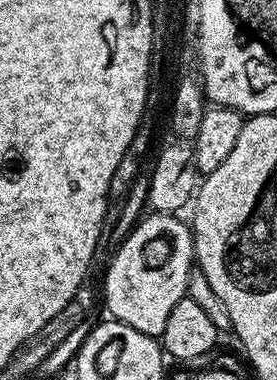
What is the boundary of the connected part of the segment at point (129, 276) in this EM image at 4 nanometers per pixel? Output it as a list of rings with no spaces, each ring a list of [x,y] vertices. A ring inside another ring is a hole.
[[[157,212],[143,217],[134,229],[117,247],[114,259],[106,270],[106,306],[110,309],[109,317],[116,322],[123,322],[136,332],[144,332],[150,338],[161,339],[164,324],[168,324],[168,315],[181,298],[186,297],[186,285],[190,279],[191,270],[195,269],[194,235],[191,227],[181,222],[181,217],[174,214],[159,214]]]

